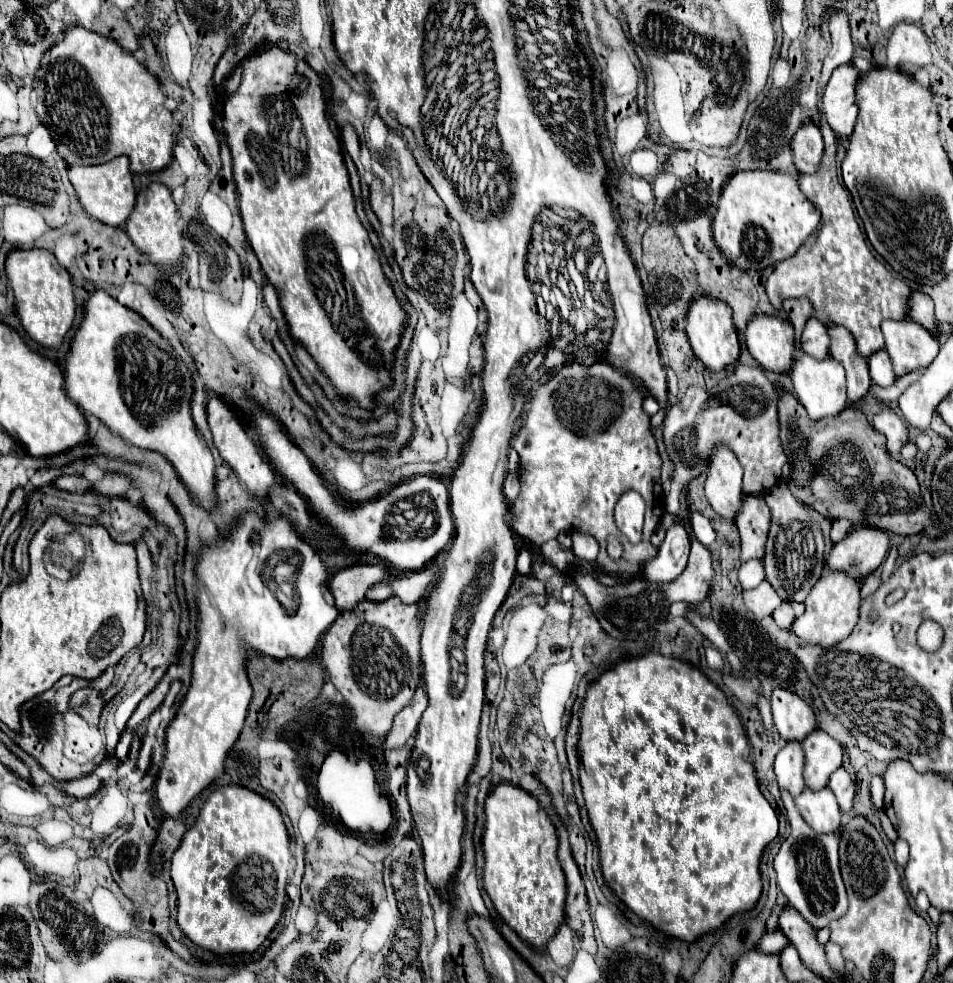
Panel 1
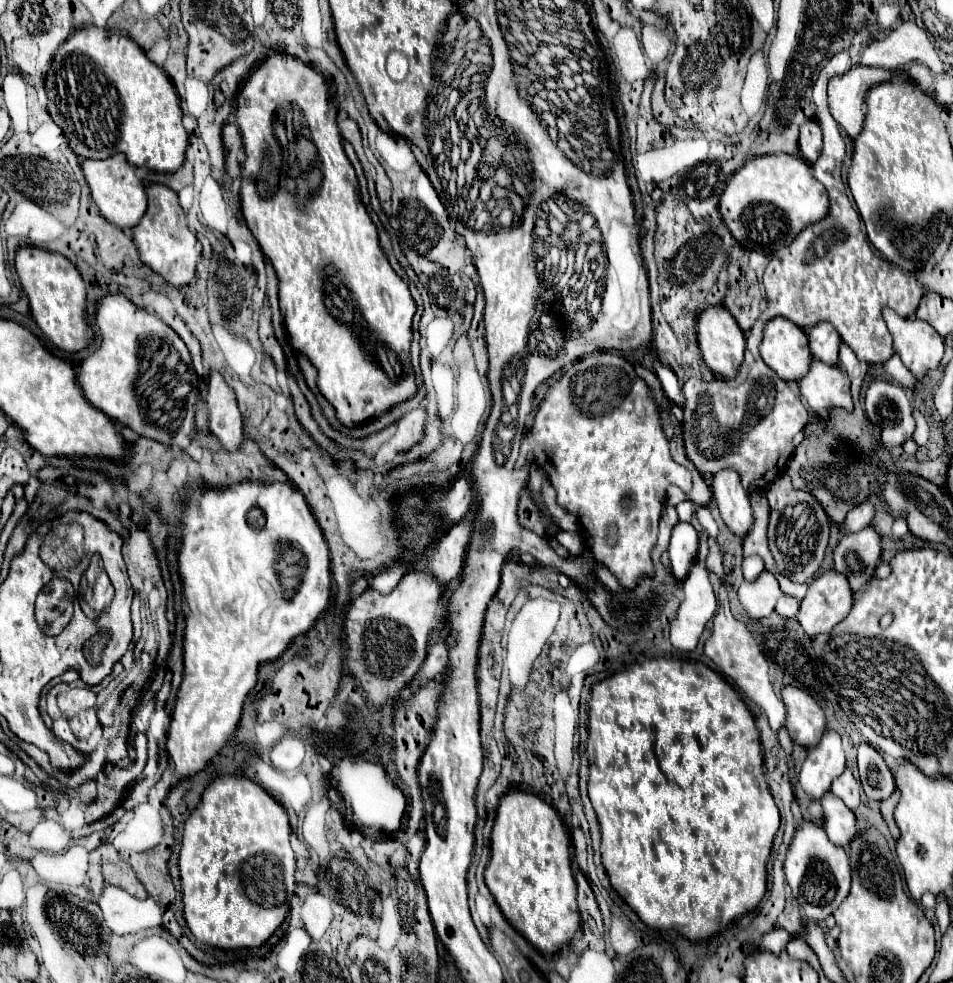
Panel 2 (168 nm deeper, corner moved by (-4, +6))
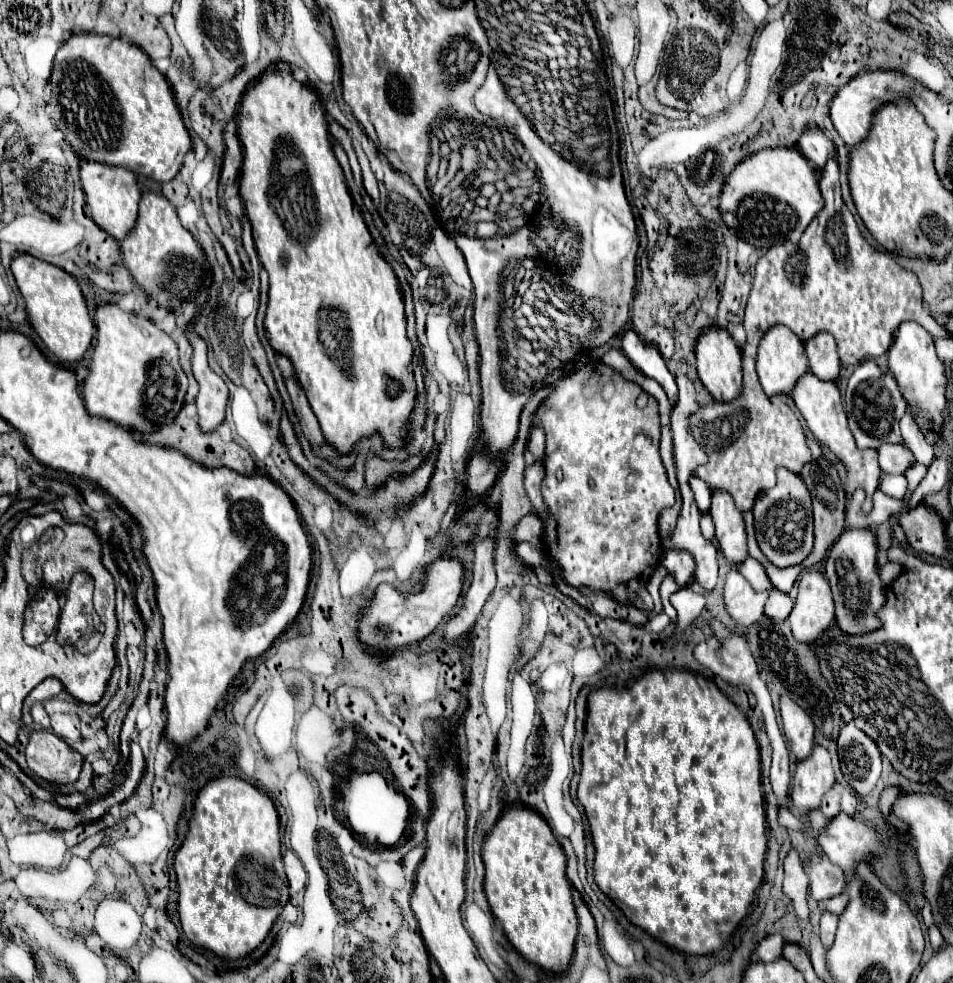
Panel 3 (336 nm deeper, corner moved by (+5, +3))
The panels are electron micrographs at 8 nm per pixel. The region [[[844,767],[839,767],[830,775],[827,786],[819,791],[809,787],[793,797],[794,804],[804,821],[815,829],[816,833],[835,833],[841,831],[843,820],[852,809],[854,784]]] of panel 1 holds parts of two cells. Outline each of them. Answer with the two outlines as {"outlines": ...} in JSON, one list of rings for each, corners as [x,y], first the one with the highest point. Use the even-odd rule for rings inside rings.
{"outlines":[[[[839,767],[830,775],[827,786],[832,789],[837,799],[837,805],[840,806],[842,815],[847,816],[852,809],[854,796],[854,784],[850,779],[850,774],[844,767]]],[[[828,786],[819,791],[805,787],[793,800],[804,821],[808,822],[816,833],[837,834],[841,831],[843,820],[840,823],[840,817],[843,818],[843,815],[834,792]]]]}

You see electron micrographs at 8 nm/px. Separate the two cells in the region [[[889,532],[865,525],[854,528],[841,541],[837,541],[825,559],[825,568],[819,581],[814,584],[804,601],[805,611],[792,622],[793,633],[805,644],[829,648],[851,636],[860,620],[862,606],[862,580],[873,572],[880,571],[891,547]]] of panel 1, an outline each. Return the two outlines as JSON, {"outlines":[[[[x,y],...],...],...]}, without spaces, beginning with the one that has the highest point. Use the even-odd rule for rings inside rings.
{"outlines":[[[[865,525],[854,528],[837,541],[825,559],[828,568],[848,573],[856,580],[880,571],[891,547],[889,532]]],[[[825,566],[819,581],[814,584],[804,601],[805,611],[792,622],[793,633],[805,644],[816,644],[829,648],[851,636],[860,620],[862,581],[848,576],[848,573],[835,571]]]]}

